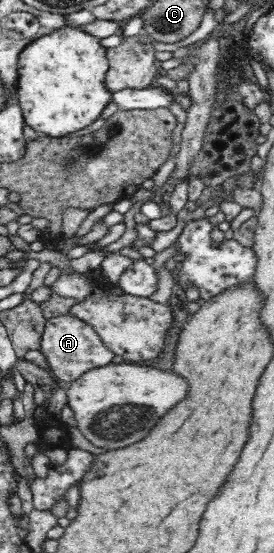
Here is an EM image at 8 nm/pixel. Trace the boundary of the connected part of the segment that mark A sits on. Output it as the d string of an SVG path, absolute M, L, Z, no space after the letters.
M70 313L46 320L40 350L56 378L64 383L79 379L90 369L110 364L115 356L109 348L104 346L103 340L91 324Z

